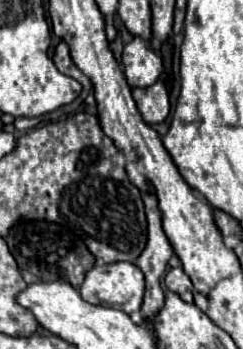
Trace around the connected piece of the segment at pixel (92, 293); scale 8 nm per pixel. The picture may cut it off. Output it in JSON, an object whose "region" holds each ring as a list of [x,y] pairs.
{"region":[[[132,262],[96,264],[80,286],[80,296],[98,306],[118,308],[126,314],[140,310],[144,296],[144,274]]]}

